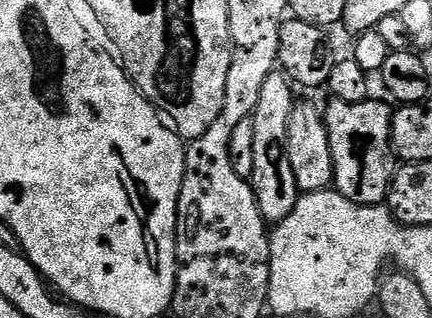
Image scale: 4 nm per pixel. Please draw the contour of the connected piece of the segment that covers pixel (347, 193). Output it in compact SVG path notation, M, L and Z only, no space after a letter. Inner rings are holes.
M330 99L324 105L328 139L330 140L331 157L334 160L333 188L344 199L352 199L357 205L382 205L390 196L390 184L396 172L396 154L394 145L390 141L390 123L392 109L385 100L374 101L367 99L356 103L344 103L337 99Z

